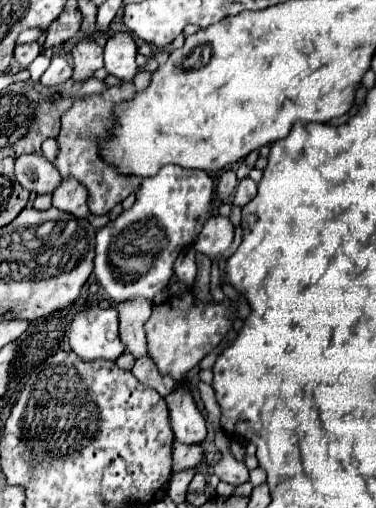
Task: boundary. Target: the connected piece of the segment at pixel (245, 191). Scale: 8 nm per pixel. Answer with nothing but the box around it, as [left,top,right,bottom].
[234,177,256,207]

